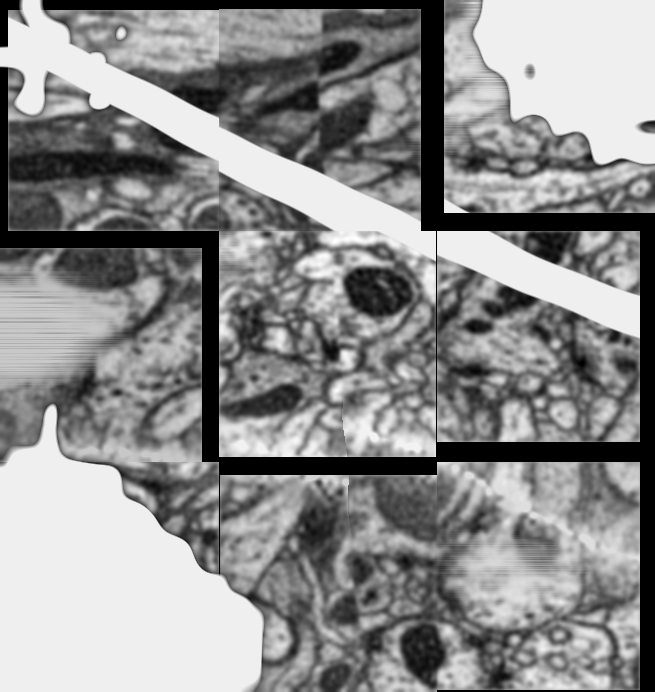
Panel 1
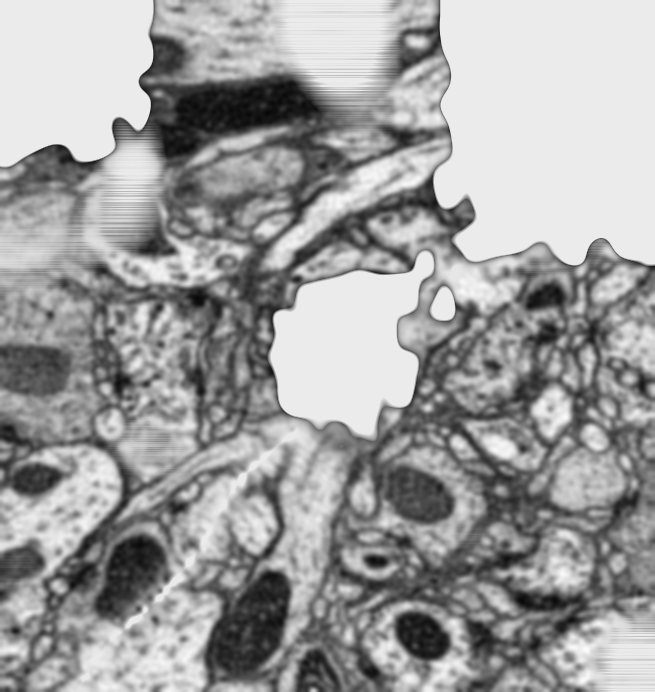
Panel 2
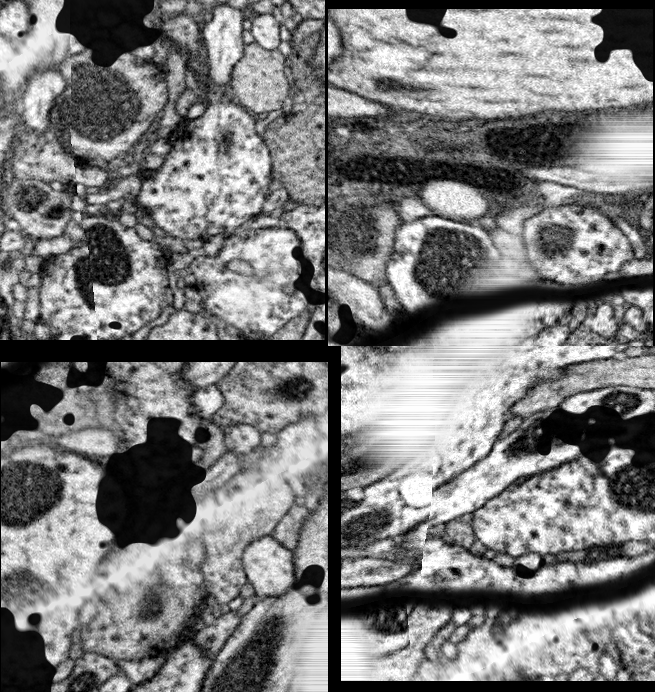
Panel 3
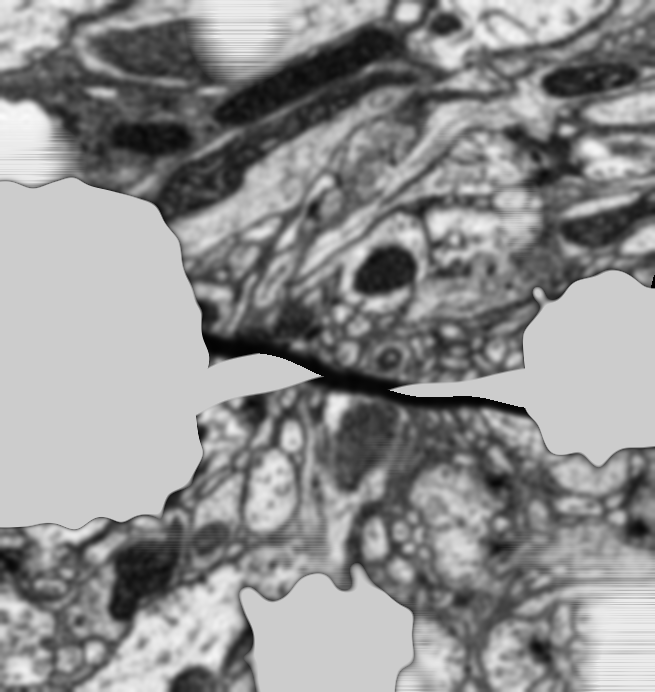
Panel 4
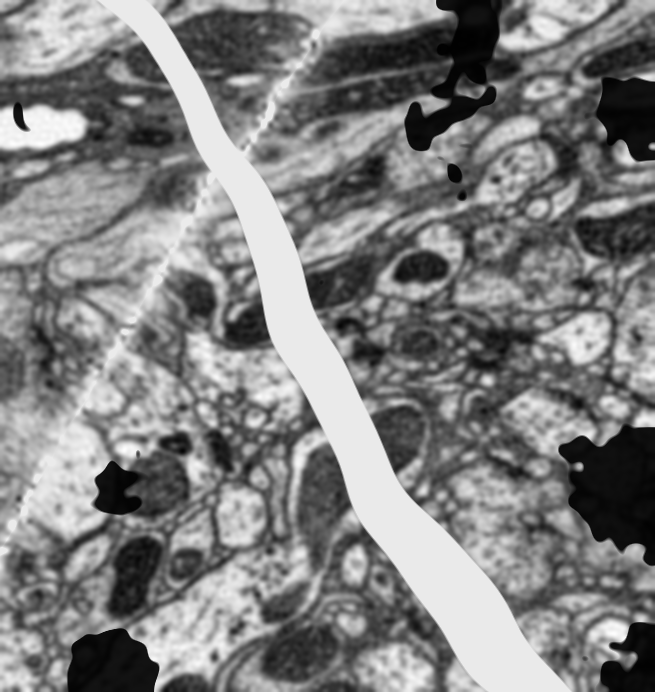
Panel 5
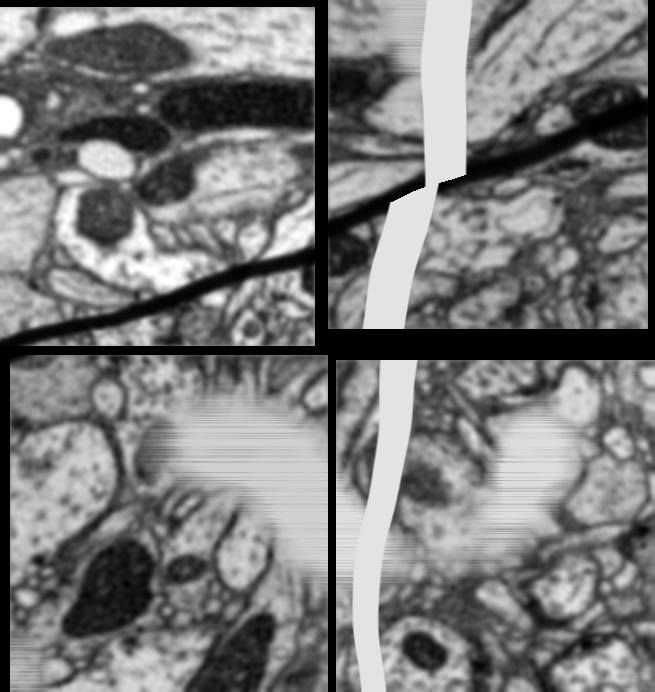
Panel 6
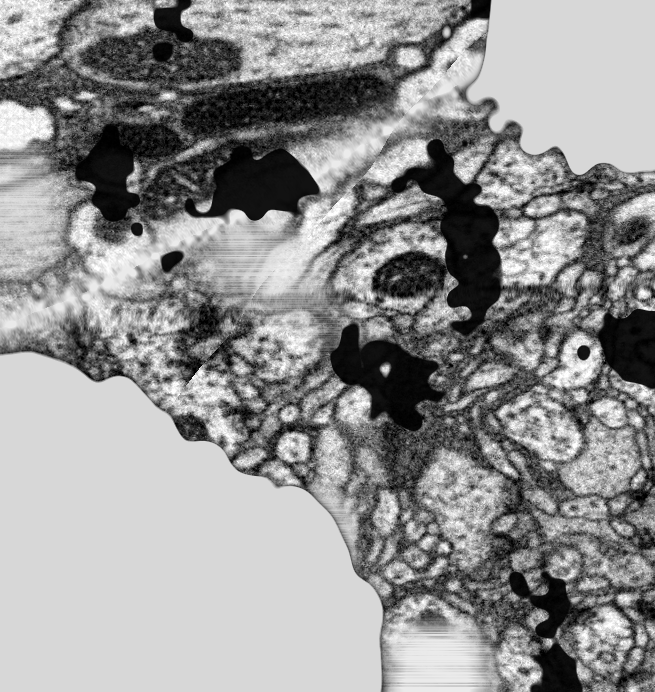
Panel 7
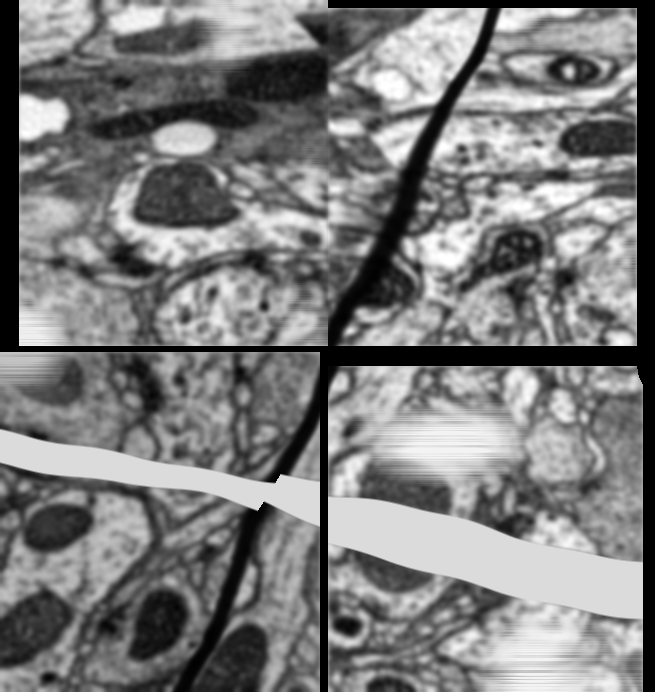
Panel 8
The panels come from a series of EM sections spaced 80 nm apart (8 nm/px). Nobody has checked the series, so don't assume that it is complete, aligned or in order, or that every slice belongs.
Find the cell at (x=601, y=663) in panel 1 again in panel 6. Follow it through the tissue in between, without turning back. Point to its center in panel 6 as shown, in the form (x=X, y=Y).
(x=592, y=661)

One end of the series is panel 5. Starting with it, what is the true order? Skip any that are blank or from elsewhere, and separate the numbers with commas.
5, 4, 7, 6, 2, 8, 3, 1

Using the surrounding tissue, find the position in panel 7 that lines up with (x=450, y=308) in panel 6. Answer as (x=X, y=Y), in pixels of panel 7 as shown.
(x=492, y=329)

